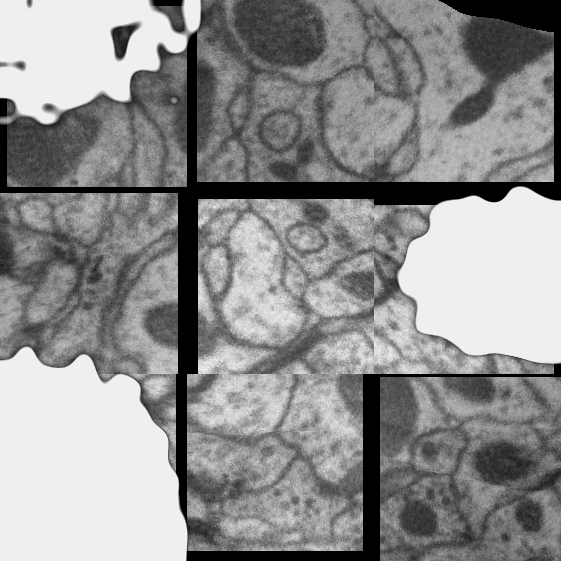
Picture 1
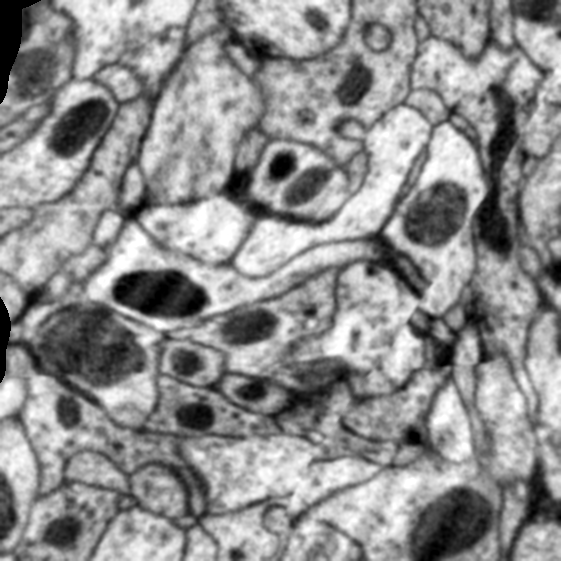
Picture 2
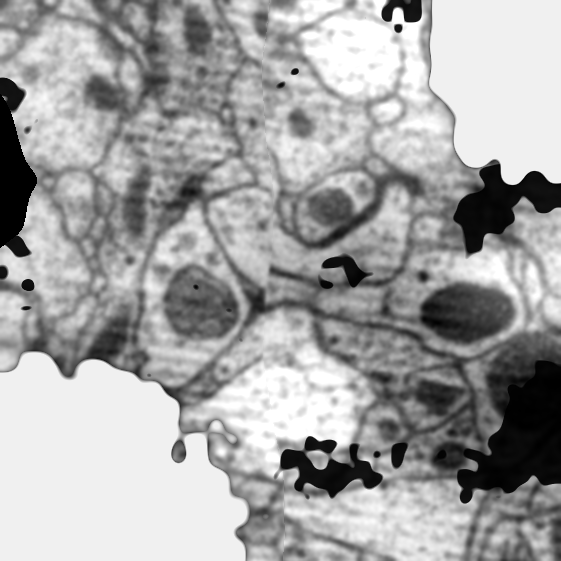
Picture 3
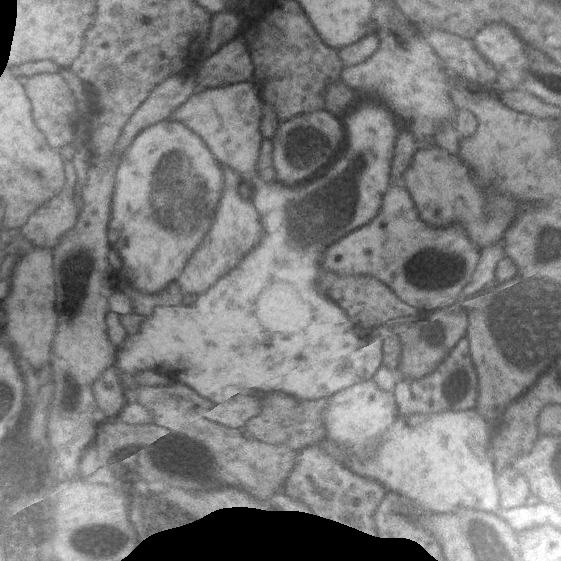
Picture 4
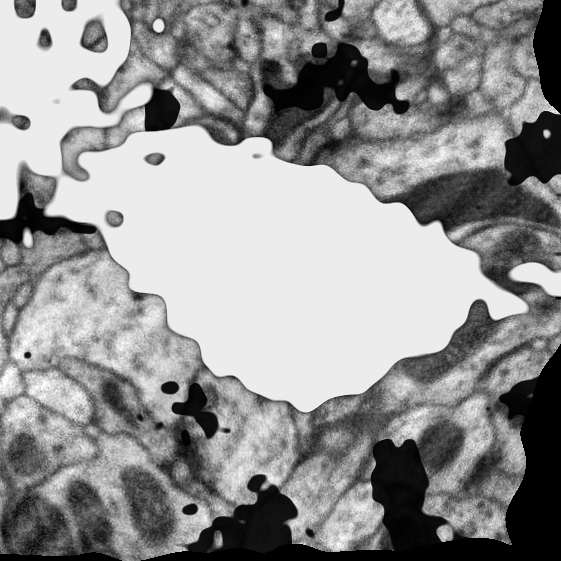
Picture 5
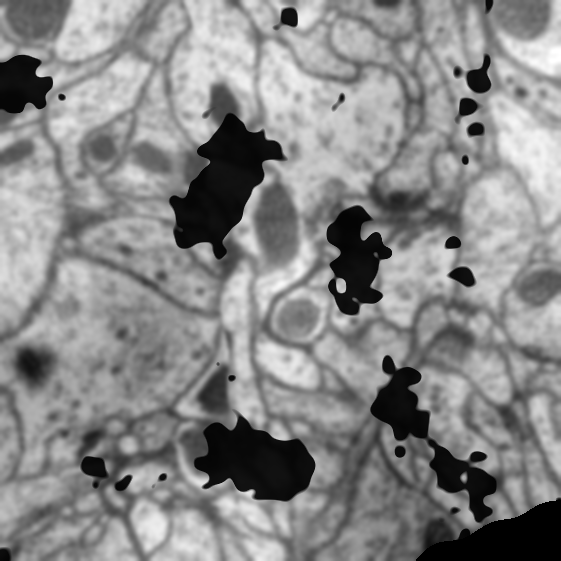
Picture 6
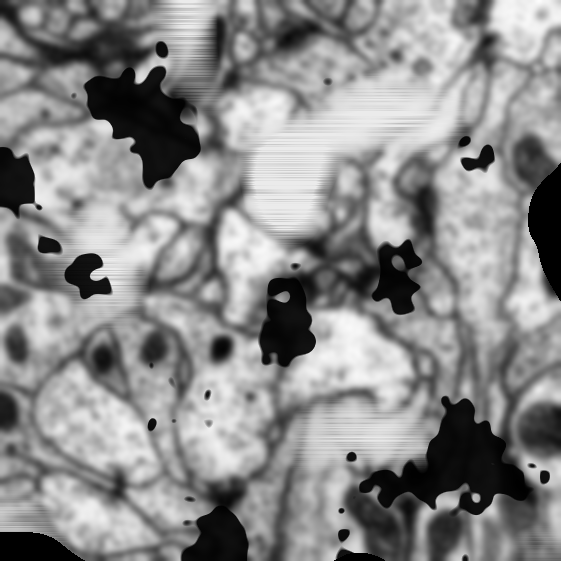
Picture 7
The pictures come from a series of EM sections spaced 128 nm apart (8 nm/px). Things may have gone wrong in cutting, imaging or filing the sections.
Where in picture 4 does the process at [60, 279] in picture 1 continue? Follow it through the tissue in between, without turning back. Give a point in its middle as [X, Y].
[10, 159]

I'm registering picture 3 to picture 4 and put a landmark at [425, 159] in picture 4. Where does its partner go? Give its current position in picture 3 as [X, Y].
[447, 203]

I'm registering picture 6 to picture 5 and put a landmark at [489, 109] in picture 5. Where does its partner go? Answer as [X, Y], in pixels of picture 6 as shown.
[41, 448]

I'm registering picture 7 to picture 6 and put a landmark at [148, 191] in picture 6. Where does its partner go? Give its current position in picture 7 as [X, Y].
[132, 320]

